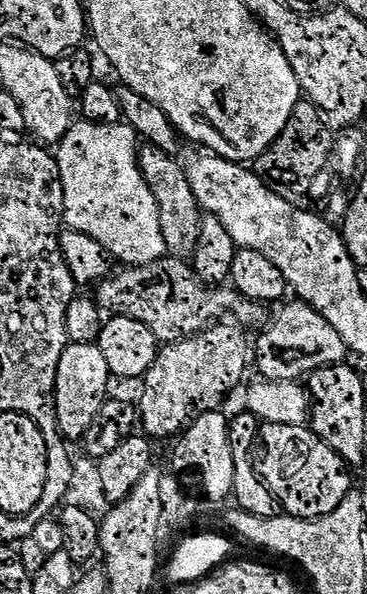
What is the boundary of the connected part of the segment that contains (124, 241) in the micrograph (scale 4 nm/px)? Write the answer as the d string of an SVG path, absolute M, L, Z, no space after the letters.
M84 120L78 123L78 126L70 125L55 150L59 206L65 209L64 225L94 238L125 266L142 266L166 257L163 232L159 232L159 208L137 166L137 131L128 124L104 126Z

